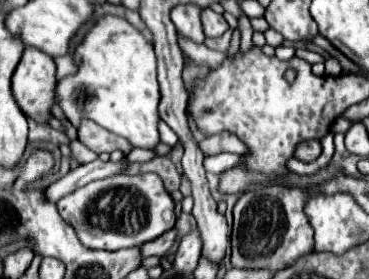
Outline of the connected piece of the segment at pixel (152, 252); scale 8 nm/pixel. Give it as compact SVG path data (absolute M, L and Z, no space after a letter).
M169 230L161 238L155 238L153 242L145 242L143 246L139 246L141 260L149 258L149 256L163 256L171 248L173 240L175 240L175 230Z

